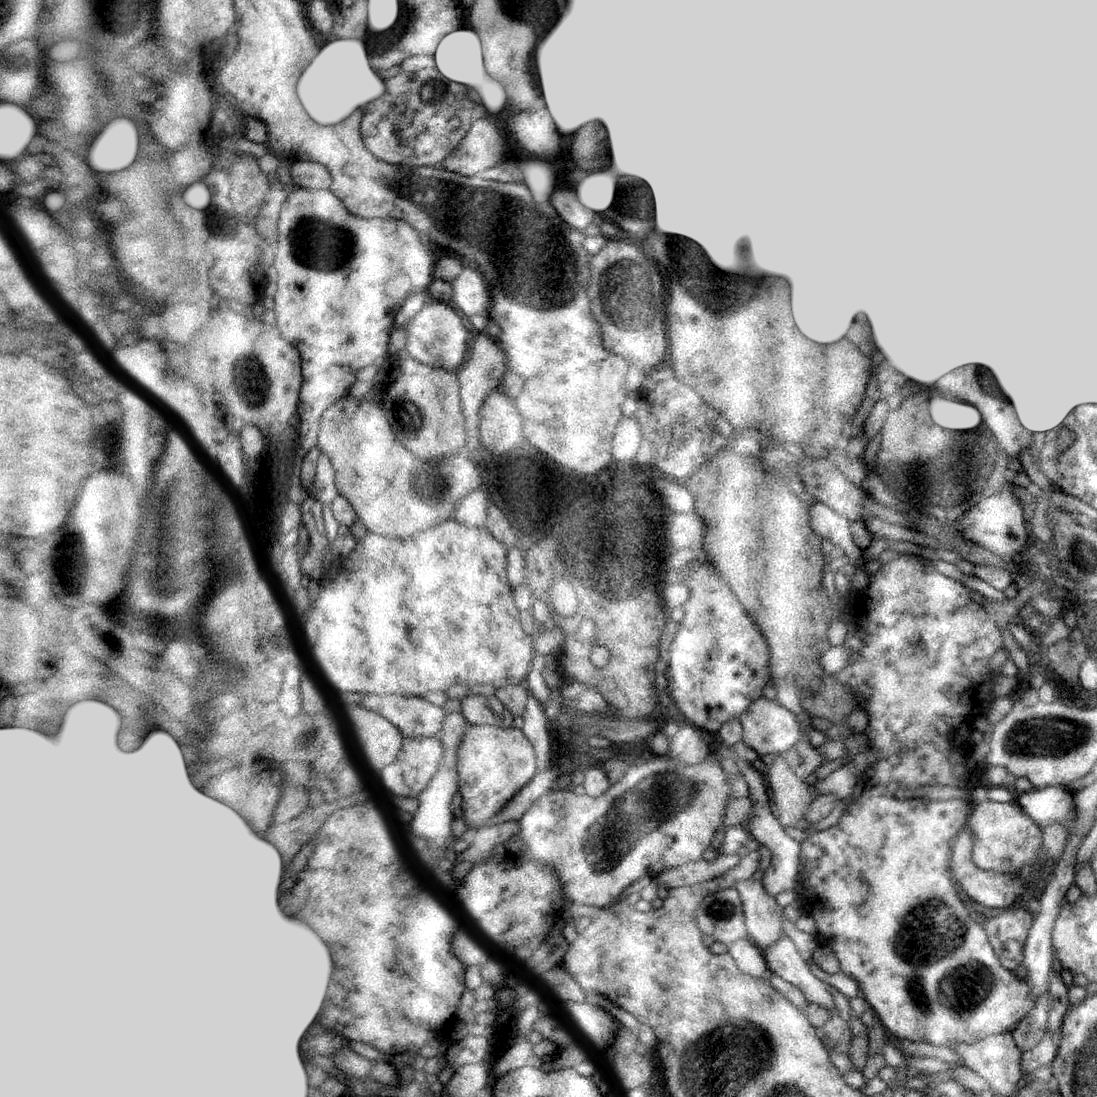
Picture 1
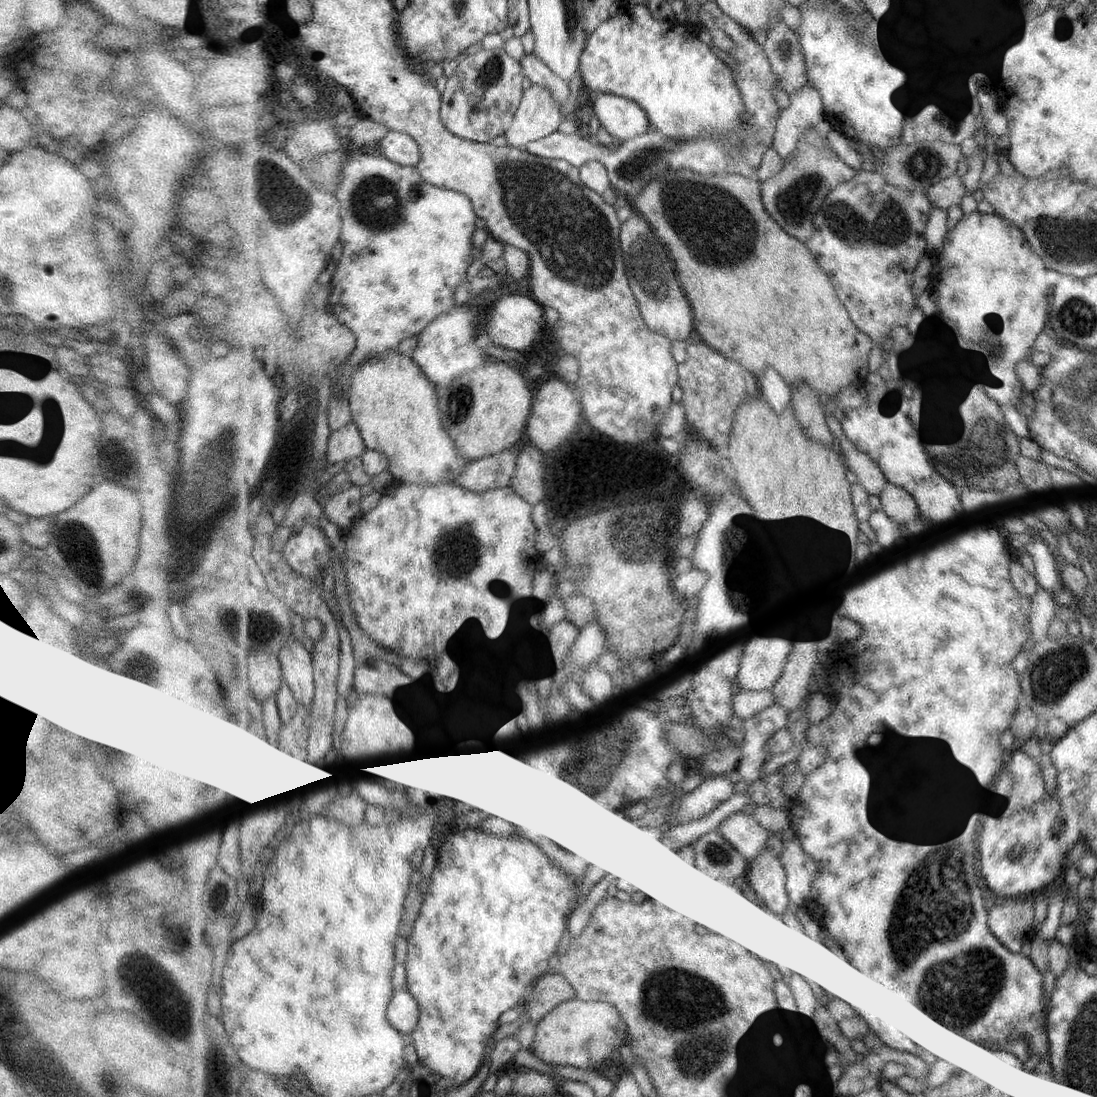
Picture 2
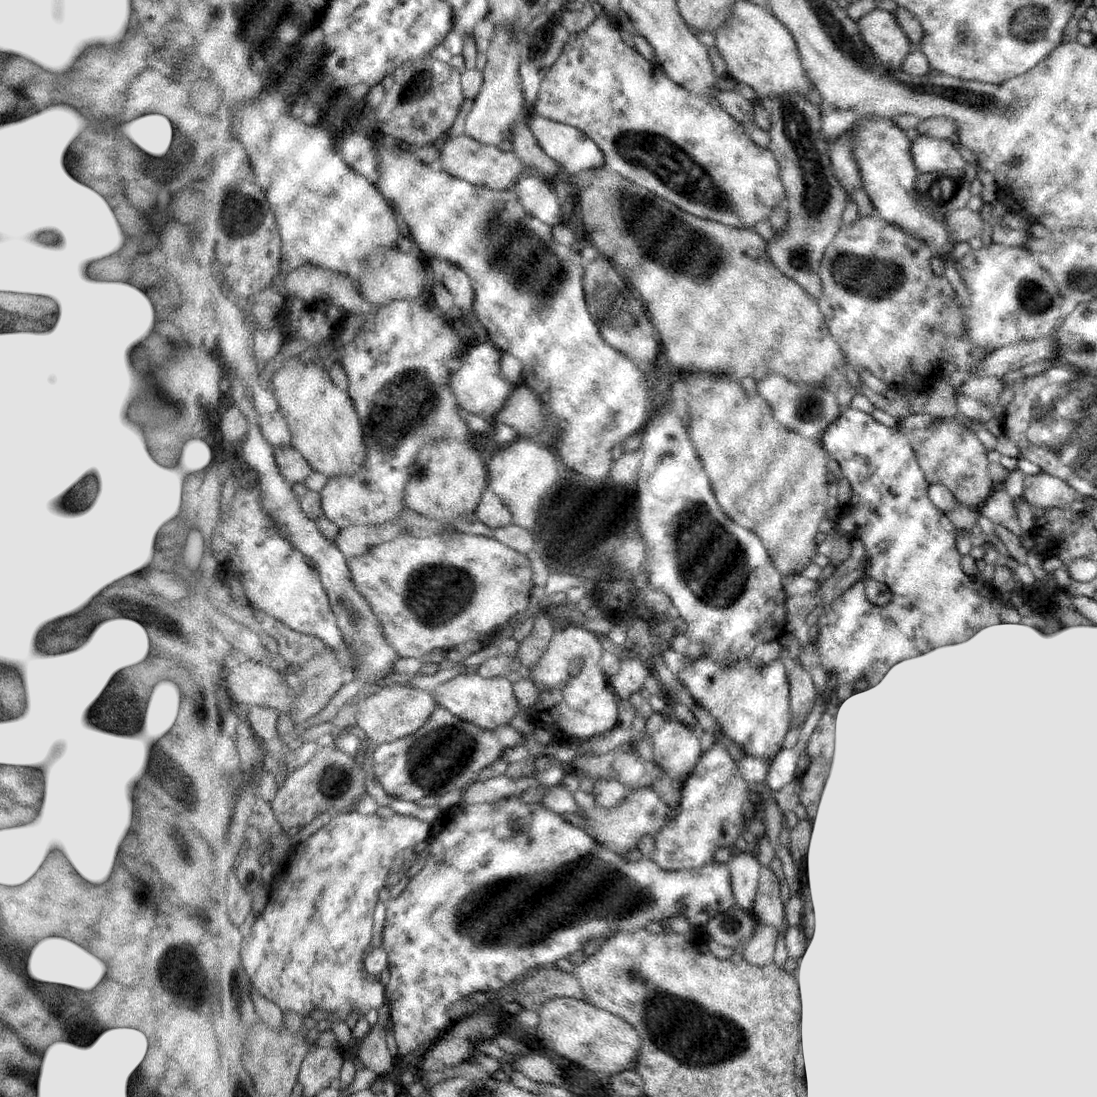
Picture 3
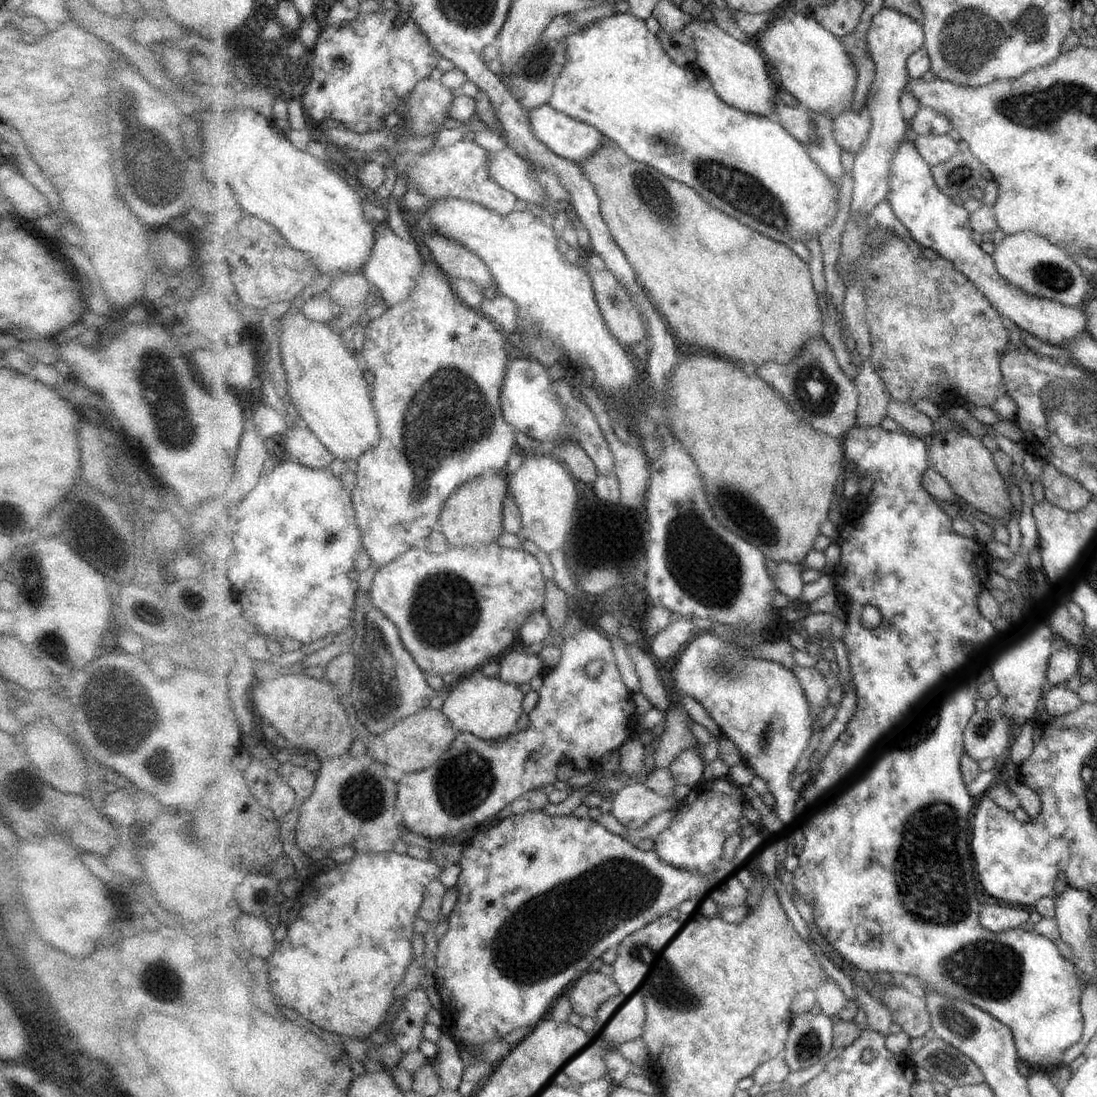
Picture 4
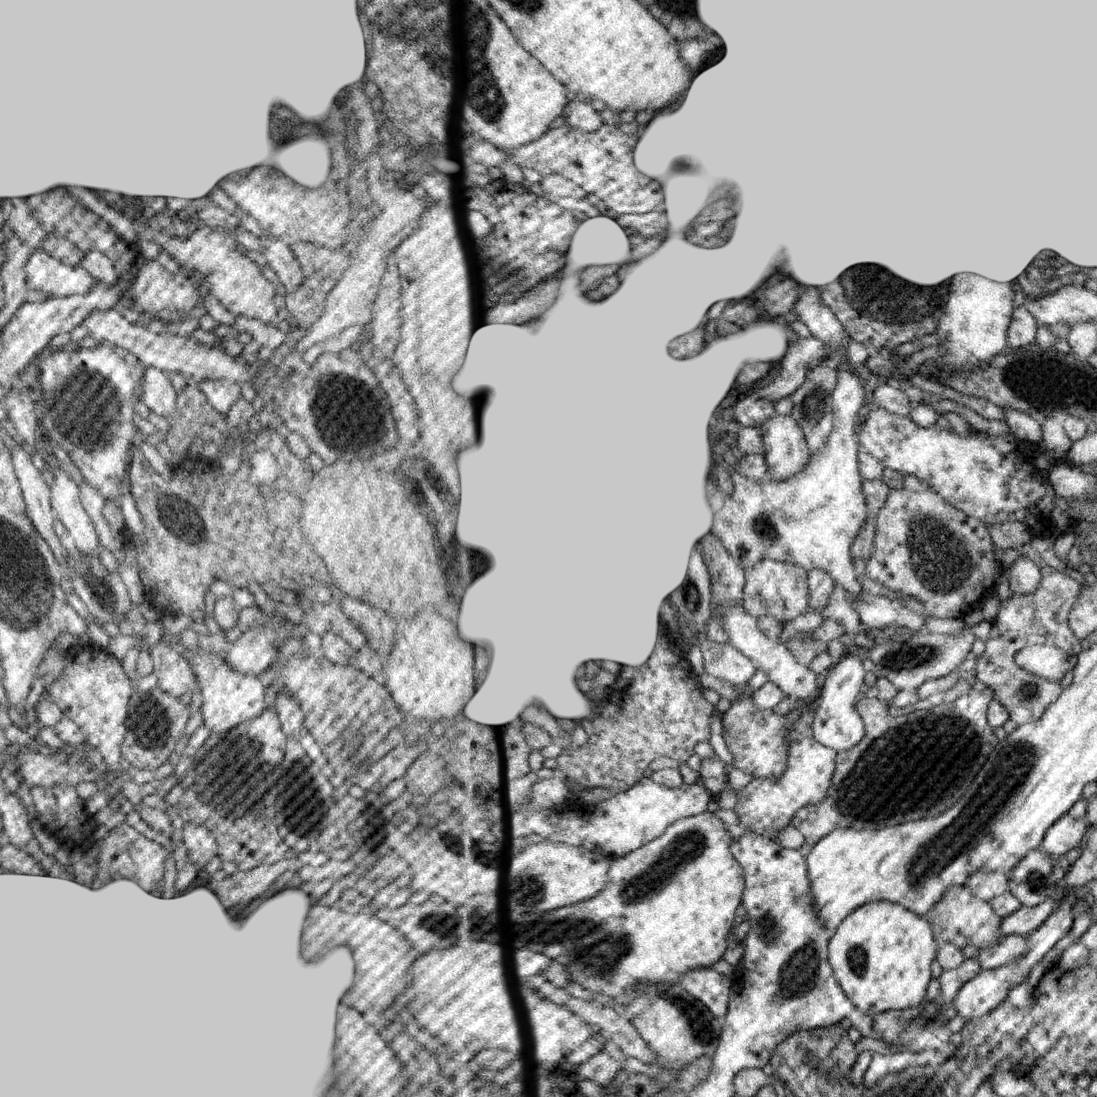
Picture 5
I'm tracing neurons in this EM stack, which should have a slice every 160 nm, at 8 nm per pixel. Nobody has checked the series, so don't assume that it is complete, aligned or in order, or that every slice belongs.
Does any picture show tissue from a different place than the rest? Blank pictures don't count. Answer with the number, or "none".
5

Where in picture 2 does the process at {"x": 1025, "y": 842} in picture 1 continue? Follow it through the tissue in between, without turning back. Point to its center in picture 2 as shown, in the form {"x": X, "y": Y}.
{"x": 1029, "y": 787}

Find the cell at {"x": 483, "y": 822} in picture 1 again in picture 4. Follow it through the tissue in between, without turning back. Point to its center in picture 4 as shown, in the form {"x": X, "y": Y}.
{"x": 486, "y": 707}

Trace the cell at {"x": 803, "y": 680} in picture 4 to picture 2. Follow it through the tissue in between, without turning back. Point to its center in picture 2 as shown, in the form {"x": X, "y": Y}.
{"x": 791, "y": 692}

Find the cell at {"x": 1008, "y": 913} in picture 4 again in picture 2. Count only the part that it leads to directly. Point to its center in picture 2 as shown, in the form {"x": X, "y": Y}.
{"x": 1015, "y": 923}

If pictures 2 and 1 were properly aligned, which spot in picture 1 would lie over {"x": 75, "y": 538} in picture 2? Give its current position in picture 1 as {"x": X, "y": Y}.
{"x": 63, "y": 560}

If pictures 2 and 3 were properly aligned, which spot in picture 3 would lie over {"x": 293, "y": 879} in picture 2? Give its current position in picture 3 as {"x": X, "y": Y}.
{"x": 307, "y": 854}

